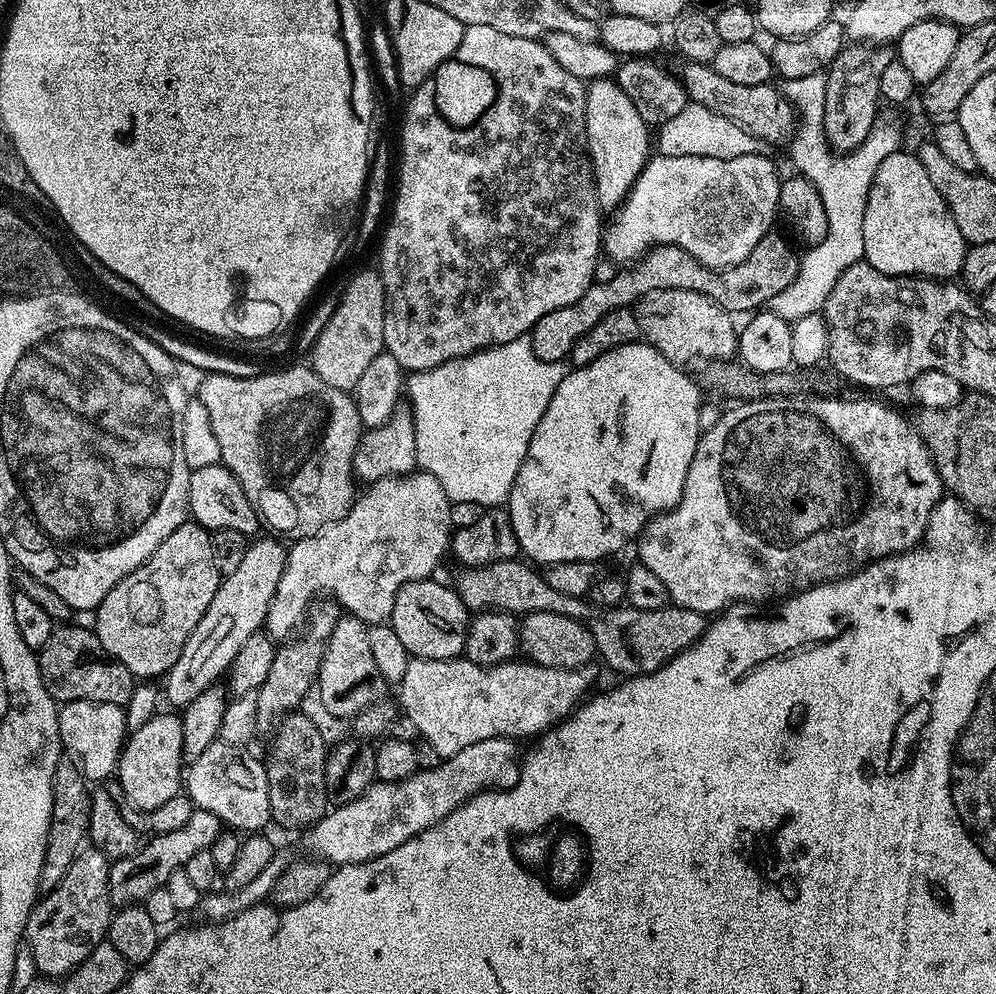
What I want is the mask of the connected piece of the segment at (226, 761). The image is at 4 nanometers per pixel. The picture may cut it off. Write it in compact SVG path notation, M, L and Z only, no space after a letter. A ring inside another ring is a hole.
M215 742L202 751L196 761L190 764L186 772L186 794L192 799L196 808L206 810L218 817L221 825L244 834L256 834L270 824L270 790L268 789L268 769L265 761L248 753L247 747L239 744Z

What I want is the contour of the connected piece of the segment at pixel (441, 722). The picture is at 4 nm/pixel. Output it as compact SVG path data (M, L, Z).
M466 658L455 660L418 660L409 659L406 674L400 680L398 703L403 715L410 717L418 726L422 739L442 758L474 746L474 742L486 742L486 738L521 738L543 733L557 722L565 719L568 713L577 707L584 691L596 680L596 664L588 663L578 668L551 668L550 666L521 662L513 658L503 664L494 664L484 668L481 664L470 662Z

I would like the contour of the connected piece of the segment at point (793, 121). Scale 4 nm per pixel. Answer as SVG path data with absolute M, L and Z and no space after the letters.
M688 62L683 66L685 68L679 69L678 75L691 103L706 106L706 110L714 110L714 114L722 114L727 120L733 120L737 126L756 137L757 141L784 145L791 141L798 127L798 113L779 87L772 88L771 83L741 86L738 82L729 82L711 64Z

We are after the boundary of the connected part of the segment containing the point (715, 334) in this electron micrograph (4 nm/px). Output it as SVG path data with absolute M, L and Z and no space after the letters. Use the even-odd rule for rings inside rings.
M658 290L648 292L641 300L636 301L634 311L638 318L640 335L647 343L656 348L674 366L685 370L703 369L713 362L728 362L738 352L738 324L735 324L733 313L727 312L714 298L694 290Z

